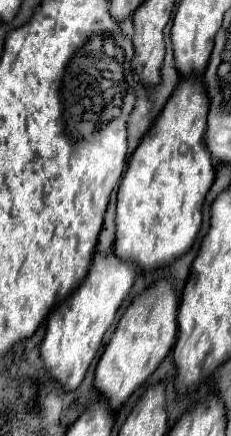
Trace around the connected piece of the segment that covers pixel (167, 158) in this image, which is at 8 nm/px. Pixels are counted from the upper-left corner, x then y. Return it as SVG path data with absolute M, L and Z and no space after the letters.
M183 77L131 155L117 193L115 255L119 259L153 269L171 263L191 249L201 229L205 195L215 179L213 159L203 139L207 111L209 97L201 79Z

